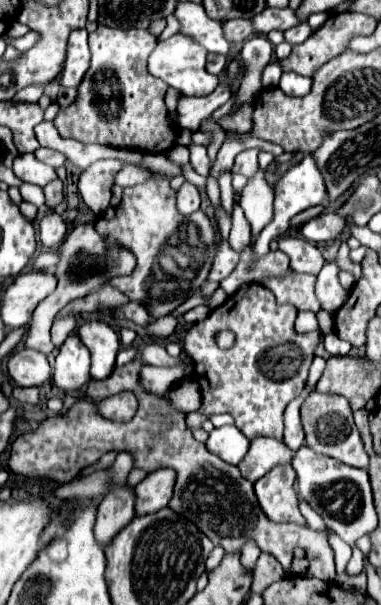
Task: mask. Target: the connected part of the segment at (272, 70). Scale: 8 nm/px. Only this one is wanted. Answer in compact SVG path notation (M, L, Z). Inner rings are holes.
M278 60L269 63L262 73L263 87L264 88L277 87L282 73L283 70Z

